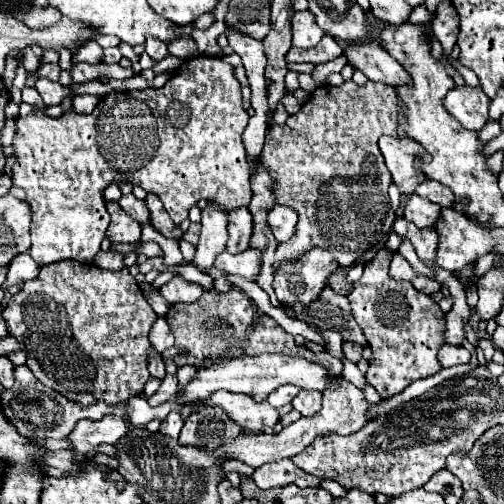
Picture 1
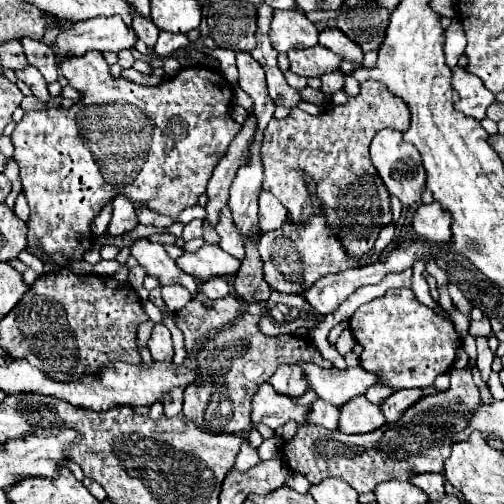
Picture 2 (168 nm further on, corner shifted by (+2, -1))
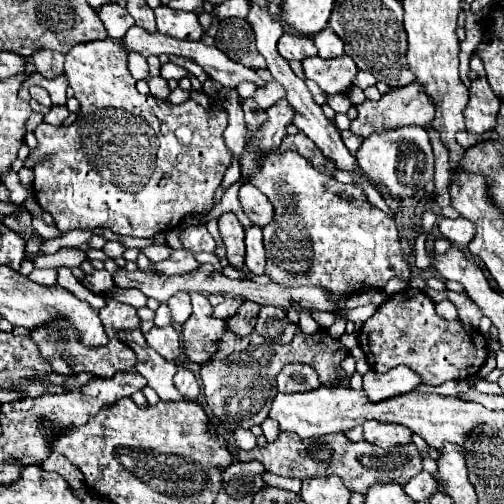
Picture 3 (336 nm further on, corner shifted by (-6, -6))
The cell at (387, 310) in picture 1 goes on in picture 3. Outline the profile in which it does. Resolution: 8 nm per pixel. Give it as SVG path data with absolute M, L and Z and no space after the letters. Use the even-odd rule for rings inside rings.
M412 287L400 291L400 295L390 295L364 323L360 331L360 349L376 373L386 373L404 363L416 371L426 385L442 385L450 379L460 381L474 377L488 357L486 339L478 329L470 327L468 331L462 321L446 321L438 317L432 299L424 291Z

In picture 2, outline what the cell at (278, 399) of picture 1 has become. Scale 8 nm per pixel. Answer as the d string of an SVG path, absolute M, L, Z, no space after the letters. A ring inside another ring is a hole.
M280 366L276 374L268 380L278 394L288 394L288 398L298 398L306 392L306 382L300 366Z

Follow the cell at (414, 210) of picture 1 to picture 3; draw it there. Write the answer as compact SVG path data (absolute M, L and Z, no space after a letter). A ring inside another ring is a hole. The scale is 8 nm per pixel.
M464 217L442 219L438 225L438 231L442 237L446 237L450 243L454 243L462 249L472 241L472 235L476 235L476 227L472 227L472 223Z

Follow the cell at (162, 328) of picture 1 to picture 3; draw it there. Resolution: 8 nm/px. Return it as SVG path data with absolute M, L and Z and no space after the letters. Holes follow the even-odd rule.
M172 325L152 327L144 337L146 337L146 343L156 353L160 353L164 359L170 359L170 361L176 361L178 359L180 351L182 351L182 345L180 345L178 331Z

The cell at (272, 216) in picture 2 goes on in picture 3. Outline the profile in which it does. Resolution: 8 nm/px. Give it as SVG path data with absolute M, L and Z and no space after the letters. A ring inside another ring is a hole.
M242 183L240 191L238 191L238 199L240 205L244 209L244 213L250 217L250 221L258 227L264 227L272 221L274 217L274 207L268 201L266 195L262 195L254 185L250 183Z

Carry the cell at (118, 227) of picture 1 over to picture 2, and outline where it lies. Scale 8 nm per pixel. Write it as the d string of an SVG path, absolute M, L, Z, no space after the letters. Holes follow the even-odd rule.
M136 238L130 242L128 248L130 248L130 254L138 260L138 264L146 268L148 276L158 278L160 284L180 284L188 288L192 296L196 296L198 292L196 280L190 274L184 274L184 270L176 266L176 262L166 254L162 244L150 242L148 238Z

